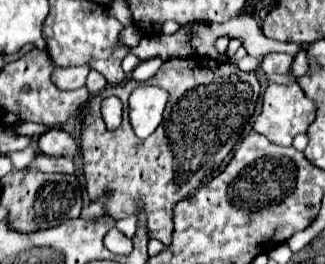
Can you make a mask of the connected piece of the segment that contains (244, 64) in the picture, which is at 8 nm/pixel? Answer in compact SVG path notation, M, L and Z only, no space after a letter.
M221 55L219 57L219 60L217 61L223 61L223 62L227 62L229 64L235 65L242 71L246 71L246 72L256 71L258 74L262 74L260 73L260 69L259 69L260 62L257 59L251 57L250 55L248 55L248 57L243 57L238 61L231 59L226 55Z

